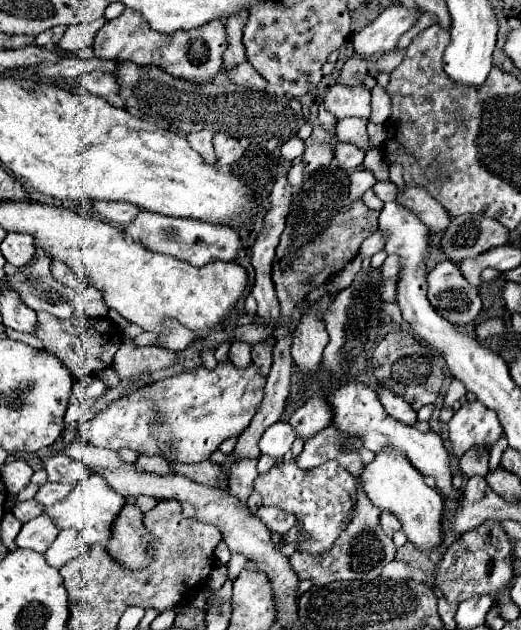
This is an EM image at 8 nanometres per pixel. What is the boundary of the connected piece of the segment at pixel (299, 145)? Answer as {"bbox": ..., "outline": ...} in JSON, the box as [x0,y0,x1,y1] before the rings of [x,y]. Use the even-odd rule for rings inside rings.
{"bbox":[281,136,305,161],"outline":[[[294,136],[287,140],[281,146],[281,156],[284,160],[292,161],[296,157],[303,154],[305,149],[304,141],[299,137]]]}

